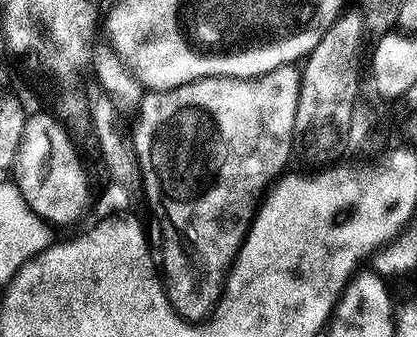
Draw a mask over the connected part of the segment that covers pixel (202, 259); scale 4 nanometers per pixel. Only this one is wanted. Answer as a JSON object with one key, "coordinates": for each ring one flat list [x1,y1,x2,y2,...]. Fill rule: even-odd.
{"coordinates":[[295,66,279,67,265,75,257,74,247,79,235,79,225,75,211,75,205,79,195,79,188,83,190,89,198,93,198,117,204,123,200,129,200,139,186,139,186,147,180,147,180,139,170,139,172,133,164,135,154,149,154,173,166,175,168,193,180,202,178,223,186,230,184,251,180,251,180,261,162,261,162,282,168,292,170,305,189,321,203,321,212,314,213,307,220,300,228,278,228,270,240,246,248,235,248,227,262,202,262,196,279,179,282,169,288,163,284,151,276,143,293,142,292,122,296,112,296,102,300,92,300,71]]}

